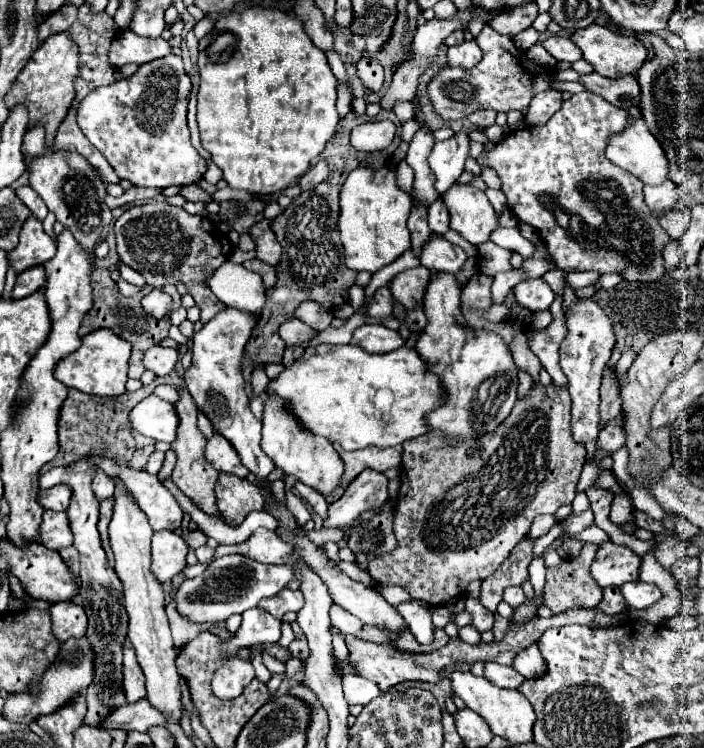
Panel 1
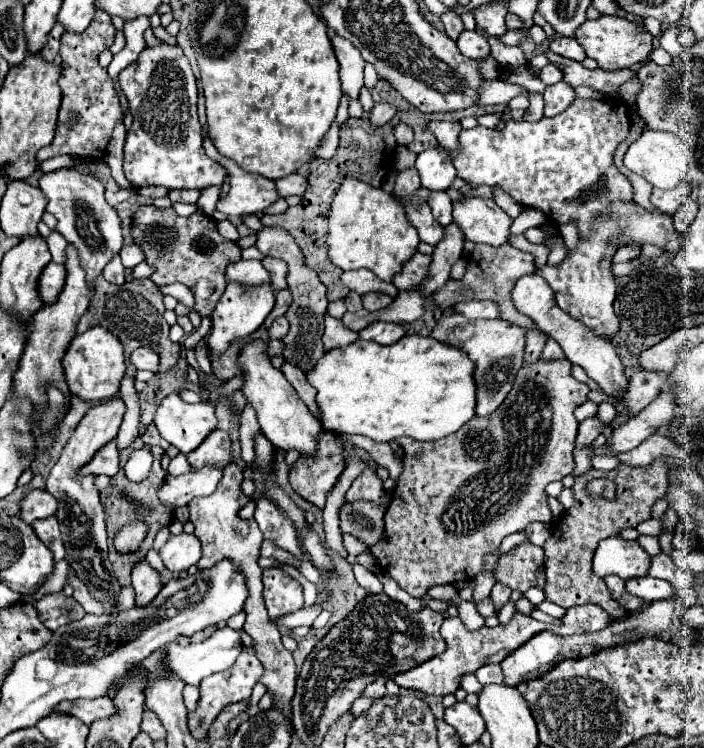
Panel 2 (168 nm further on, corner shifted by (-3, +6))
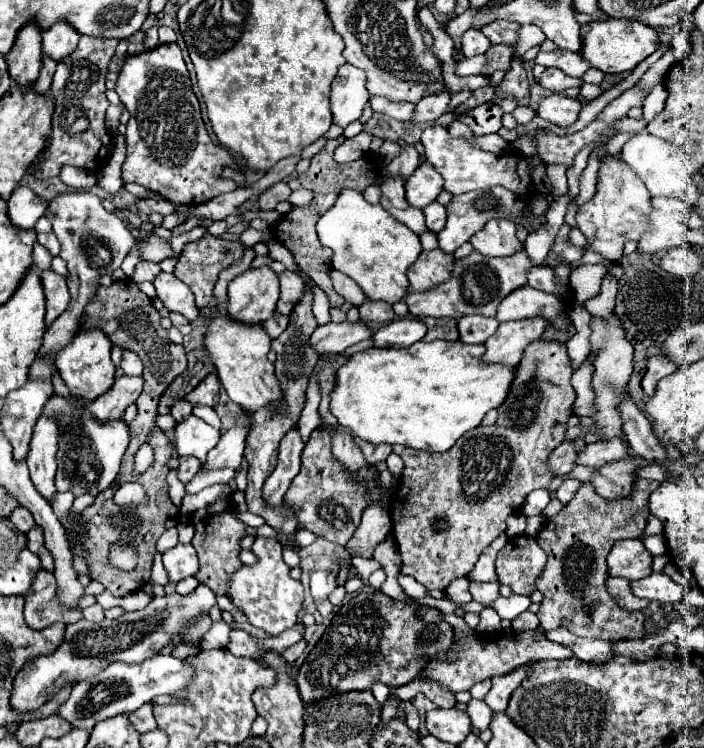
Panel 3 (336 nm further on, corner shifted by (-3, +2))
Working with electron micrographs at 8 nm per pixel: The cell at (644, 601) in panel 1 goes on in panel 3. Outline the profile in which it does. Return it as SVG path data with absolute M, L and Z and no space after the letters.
M652 572L650 576L646 576L642 580L634 580L632 582L632 592L638 598L656 600L664 606L676 604L684 596L682 588L672 578L668 578L664 572Z

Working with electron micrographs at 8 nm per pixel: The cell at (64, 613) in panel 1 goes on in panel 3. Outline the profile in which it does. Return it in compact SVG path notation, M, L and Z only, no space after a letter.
M38 570L32 582L32 590L26 594L24 618L30 628L44 630L54 622L76 622L82 618L82 612L68 612L66 608L60 608L60 602L56 600L56 582L52 572Z

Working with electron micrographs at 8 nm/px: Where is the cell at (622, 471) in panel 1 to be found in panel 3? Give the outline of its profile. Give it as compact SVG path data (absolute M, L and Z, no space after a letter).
M612 440L612 444L586 444L586 448L578 452L574 466L600 468L600 464L618 460L620 456L624 456L624 444L620 444L620 440Z

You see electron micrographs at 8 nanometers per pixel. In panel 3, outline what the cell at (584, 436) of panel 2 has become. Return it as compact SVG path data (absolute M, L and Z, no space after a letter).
M562 442L548 458L548 468L552 470L552 476L566 476L572 472L572 460L576 458L574 442Z

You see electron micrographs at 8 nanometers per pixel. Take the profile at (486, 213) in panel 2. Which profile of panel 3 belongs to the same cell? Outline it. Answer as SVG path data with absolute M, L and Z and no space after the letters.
M490 220L470 238L470 244L484 256L512 256L524 250L524 244L516 238L516 226L508 220Z

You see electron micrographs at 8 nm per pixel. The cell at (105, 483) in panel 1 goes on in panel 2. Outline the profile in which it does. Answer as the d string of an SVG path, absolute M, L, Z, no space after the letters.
M112 440L112 444L106 444L100 452L96 452L96 456L92 458L92 462L84 468L84 472L88 474L106 474L106 476L116 476L118 474L118 450L116 450L116 442Z

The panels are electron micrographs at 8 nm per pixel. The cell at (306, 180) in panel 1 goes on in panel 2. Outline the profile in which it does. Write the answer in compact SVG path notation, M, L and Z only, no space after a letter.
M292 174L292 176L286 176L284 180L276 180L276 188L282 198L292 196L292 194L302 196L304 190L308 188L308 178L300 176L300 174Z

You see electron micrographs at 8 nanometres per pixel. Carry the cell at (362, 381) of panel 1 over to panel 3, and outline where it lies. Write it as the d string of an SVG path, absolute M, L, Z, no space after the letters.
M416 318L384 324L372 336L376 348L358 352L340 368L330 408L354 436L372 444L402 444L414 450L446 452L464 432L480 426L488 410L500 408L506 400L516 366L482 362L484 344L424 342L420 340L424 334L426 324Z

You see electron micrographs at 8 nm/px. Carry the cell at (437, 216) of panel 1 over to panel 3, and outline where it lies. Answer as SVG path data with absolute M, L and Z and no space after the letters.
M432 202L432 204L428 204L428 208L424 208L422 212L424 212L424 218L426 218L428 230L440 232L440 230L444 228L444 224L446 224L446 208L444 208L442 204Z

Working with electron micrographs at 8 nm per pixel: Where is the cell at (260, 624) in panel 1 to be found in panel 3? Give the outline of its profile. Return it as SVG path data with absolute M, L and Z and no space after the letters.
M156 654L140 664L112 662L100 674L76 682L72 686L70 698L56 710L56 716L66 720L72 728L90 732L100 720L106 720L118 714L130 714L138 710L142 704L150 702L154 696L178 692L180 688L184 688L184 684L188 684L188 680L192 680L192 668L188 668L184 660L174 658L170 654L166 656Z

